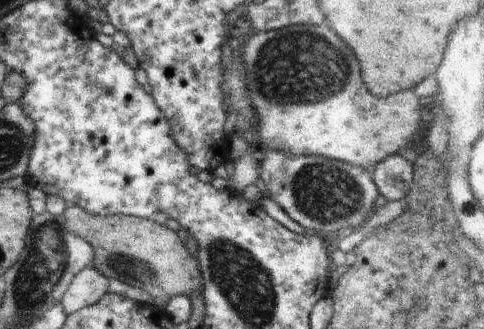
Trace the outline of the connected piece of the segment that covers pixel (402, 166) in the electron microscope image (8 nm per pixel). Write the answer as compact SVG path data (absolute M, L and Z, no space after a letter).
M393 154L375 166L373 180L386 202L401 200L413 187L413 164L401 154Z

